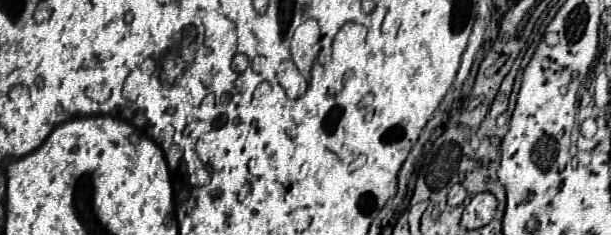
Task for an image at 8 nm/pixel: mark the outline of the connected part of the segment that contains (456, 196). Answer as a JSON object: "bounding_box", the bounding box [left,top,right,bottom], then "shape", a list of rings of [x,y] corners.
{"bounding_box":[448,184,466,208],"shape":[[[454,184],[454,186],[450,188],[450,192],[448,192],[448,206],[454,208],[454,206],[462,204],[464,198],[466,198],[466,188],[464,188],[462,184]]]}

